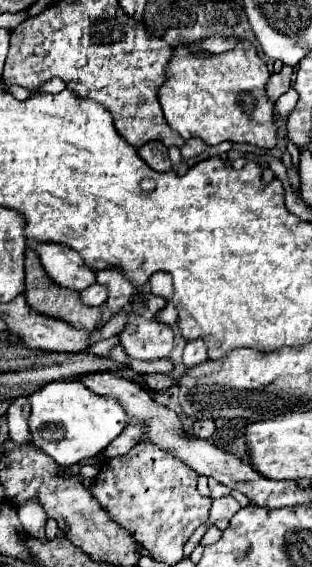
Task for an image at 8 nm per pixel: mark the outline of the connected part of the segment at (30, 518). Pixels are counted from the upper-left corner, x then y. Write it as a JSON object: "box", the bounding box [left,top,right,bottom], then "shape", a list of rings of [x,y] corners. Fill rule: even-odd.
{"box":[17,501,49,541],"shape":[[[28,501],[18,506],[17,514],[28,535],[35,537],[35,539],[41,539],[41,541],[49,541],[45,535],[47,515],[45,515],[45,511],[39,502]]]}

